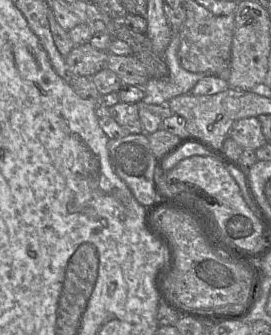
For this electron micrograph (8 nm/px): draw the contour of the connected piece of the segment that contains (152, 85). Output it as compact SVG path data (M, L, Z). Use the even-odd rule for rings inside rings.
M172 32L171 42L163 55L163 59L168 66L168 75L164 78L150 78L148 80L144 86L143 103L167 104L170 99L176 96L191 94L190 92L197 82L210 75L185 70L178 58L179 45L179 33Z

